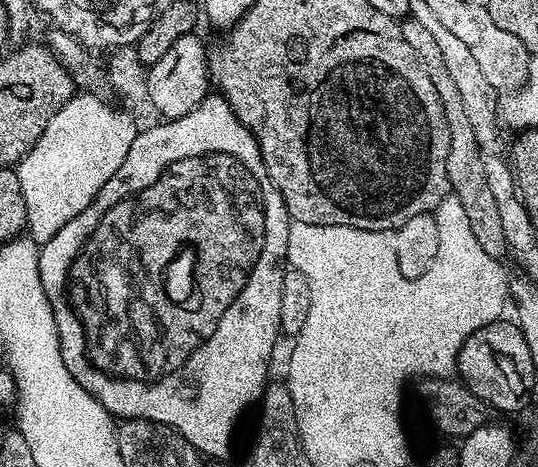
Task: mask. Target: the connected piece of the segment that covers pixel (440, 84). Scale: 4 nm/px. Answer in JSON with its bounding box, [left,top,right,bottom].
[401,17,508,261]

